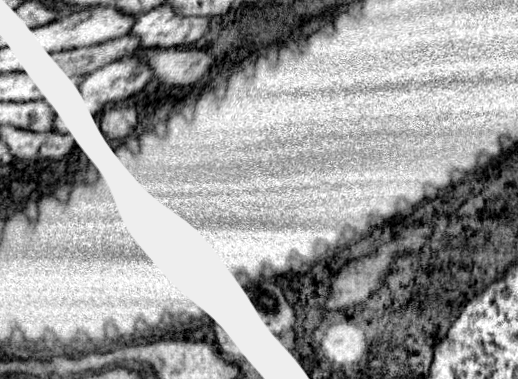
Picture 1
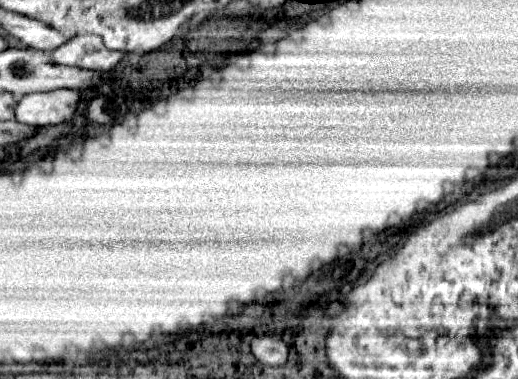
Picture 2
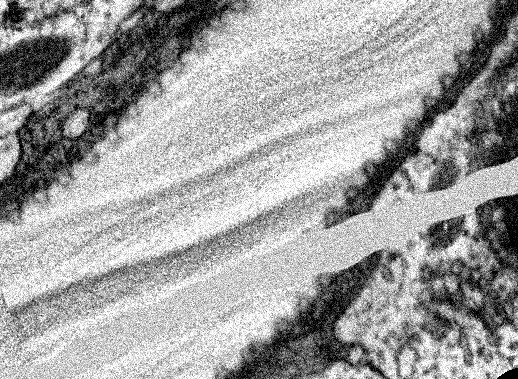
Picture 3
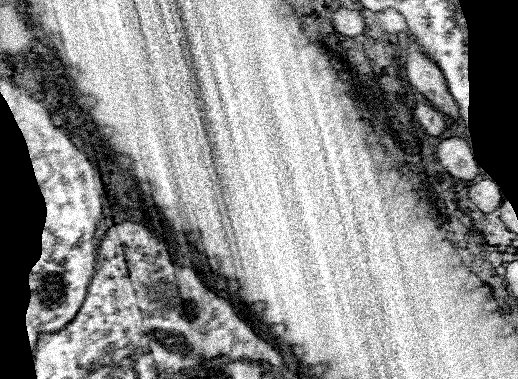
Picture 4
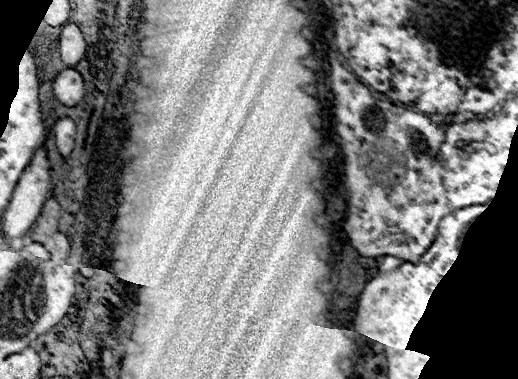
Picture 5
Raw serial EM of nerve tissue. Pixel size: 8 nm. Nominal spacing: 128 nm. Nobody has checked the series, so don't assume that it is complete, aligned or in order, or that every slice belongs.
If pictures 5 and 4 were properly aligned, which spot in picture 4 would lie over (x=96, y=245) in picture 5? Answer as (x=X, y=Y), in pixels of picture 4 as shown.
(x=335, y=49)

